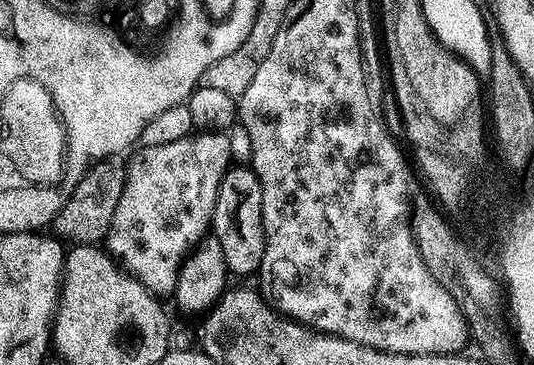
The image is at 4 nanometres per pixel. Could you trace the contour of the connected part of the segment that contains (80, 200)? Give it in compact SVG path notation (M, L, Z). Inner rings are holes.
M110 154L107 158L95 161L87 170L86 174L78 183L76 188L70 193L70 199L62 205L60 212L55 216L52 223L53 229L58 229L57 233L63 238L69 238L69 243L79 246L93 246L101 243L107 232L110 231L112 218L116 216L116 204L120 204L120 196L124 192L126 184L126 173L128 171L128 162L122 154Z

